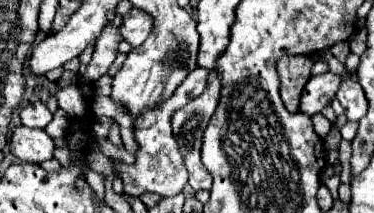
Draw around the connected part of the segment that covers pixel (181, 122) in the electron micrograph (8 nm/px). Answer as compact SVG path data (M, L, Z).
M215 71L209 73L209 81L207 81L207 87L205 91L193 99L191 103L187 103L187 107L179 109L173 119L171 119L171 125L173 125L173 135L175 135L175 141L179 145L179 151L185 159L185 167L189 171L189 185L199 191L199 189L211 189L211 173L203 167L201 163L201 145L203 145L203 131L219 103L219 91L221 91L221 83L219 83L219 75Z

